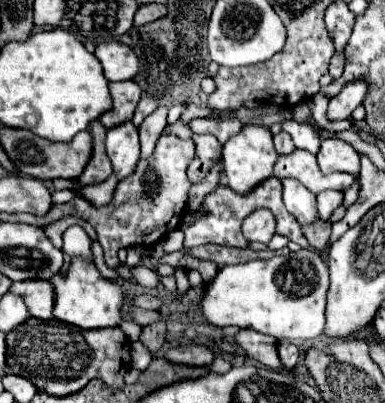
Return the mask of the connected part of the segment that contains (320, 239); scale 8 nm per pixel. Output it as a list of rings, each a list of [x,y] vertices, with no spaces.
[[[319,220],[319,222],[313,222],[311,226],[303,226],[303,236],[305,236],[305,238],[309,240],[309,244],[311,244],[315,250],[319,250],[319,252],[323,252],[325,244],[327,244],[327,240],[329,240],[329,234],[331,234],[331,222]]]

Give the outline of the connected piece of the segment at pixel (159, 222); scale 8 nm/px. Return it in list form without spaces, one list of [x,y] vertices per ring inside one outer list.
[[[163,134],[155,146],[155,152],[151,158],[141,160],[135,168],[135,172],[125,180],[117,184],[115,196],[111,200],[111,206],[103,208],[93,208],[85,198],[75,196],[71,202],[53,206],[47,216],[33,216],[33,214],[17,214],[17,222],[27,222],[35,224],[39,228],[49,226],[51,222],[63,218],[63,216],[79,216],[85,222],[89,222],[97,236],[99,244],[105,250],[105,262],[109,268],[117,268],[117,250],[119,248],[129,248],[129,246],[147,246],[153,244],[155,238],[163,238],[171,230],[179,228],[181,216],[189,198],[189,188],[191,182],[187,180],[187,166],[193,160],[193,142],[191,140],[181,140],[175,134]]]

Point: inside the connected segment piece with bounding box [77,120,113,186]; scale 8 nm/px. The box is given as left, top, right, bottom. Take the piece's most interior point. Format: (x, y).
(99, 168)

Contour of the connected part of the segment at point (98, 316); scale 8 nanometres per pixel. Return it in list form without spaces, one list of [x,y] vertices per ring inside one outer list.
[[[73,258],[67,276],[55,274],[51,278],[55,288],[55,318],[73,326],[81,326],[81,330],[99,330],[99,328],[119,328],[123,314],[123,292],[111,280],[105,280],[95,264]]]

